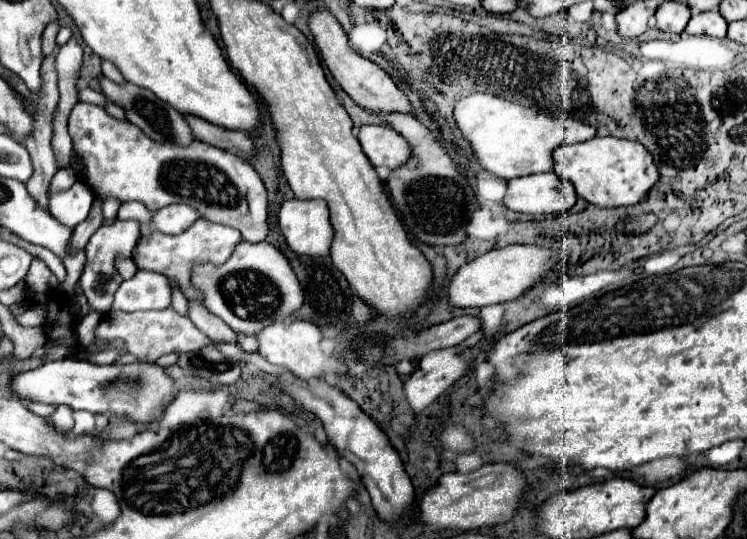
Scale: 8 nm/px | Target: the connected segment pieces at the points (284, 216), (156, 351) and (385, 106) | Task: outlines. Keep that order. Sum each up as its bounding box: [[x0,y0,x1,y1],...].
[[279,200,333,258],[95,308,211,362],[309,10,415,116]]

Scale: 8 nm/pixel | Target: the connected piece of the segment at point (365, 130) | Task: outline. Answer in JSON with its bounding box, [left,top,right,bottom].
[359,126,411,168]

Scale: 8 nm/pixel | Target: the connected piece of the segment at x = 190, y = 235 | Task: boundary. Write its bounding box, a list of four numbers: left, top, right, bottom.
[133,218,241,304]

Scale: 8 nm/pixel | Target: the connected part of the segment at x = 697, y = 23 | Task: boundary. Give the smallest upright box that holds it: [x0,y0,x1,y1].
[685,10,727,38]

